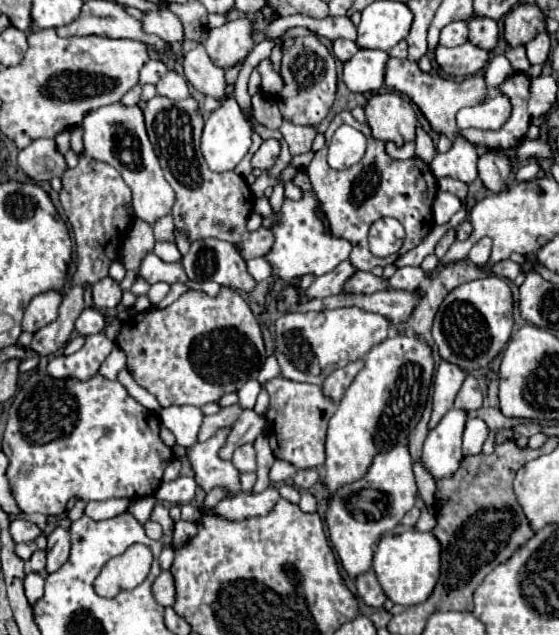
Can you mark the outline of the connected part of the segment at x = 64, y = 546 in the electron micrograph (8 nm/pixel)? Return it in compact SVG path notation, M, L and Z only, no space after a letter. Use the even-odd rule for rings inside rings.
M58 526L50 536L48 536L48 548L46 548L46 554L48 554L48 564L46 564L46 570L48 572L56 572L70 556L70 532L62 526Z

